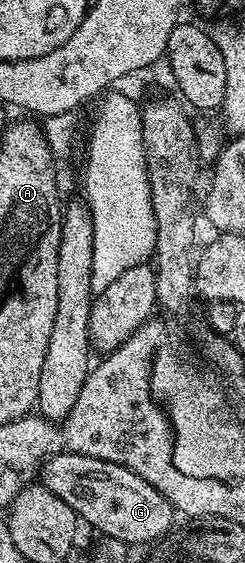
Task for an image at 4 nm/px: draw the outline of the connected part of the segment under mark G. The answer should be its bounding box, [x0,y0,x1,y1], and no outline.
[41,453,177,547]

